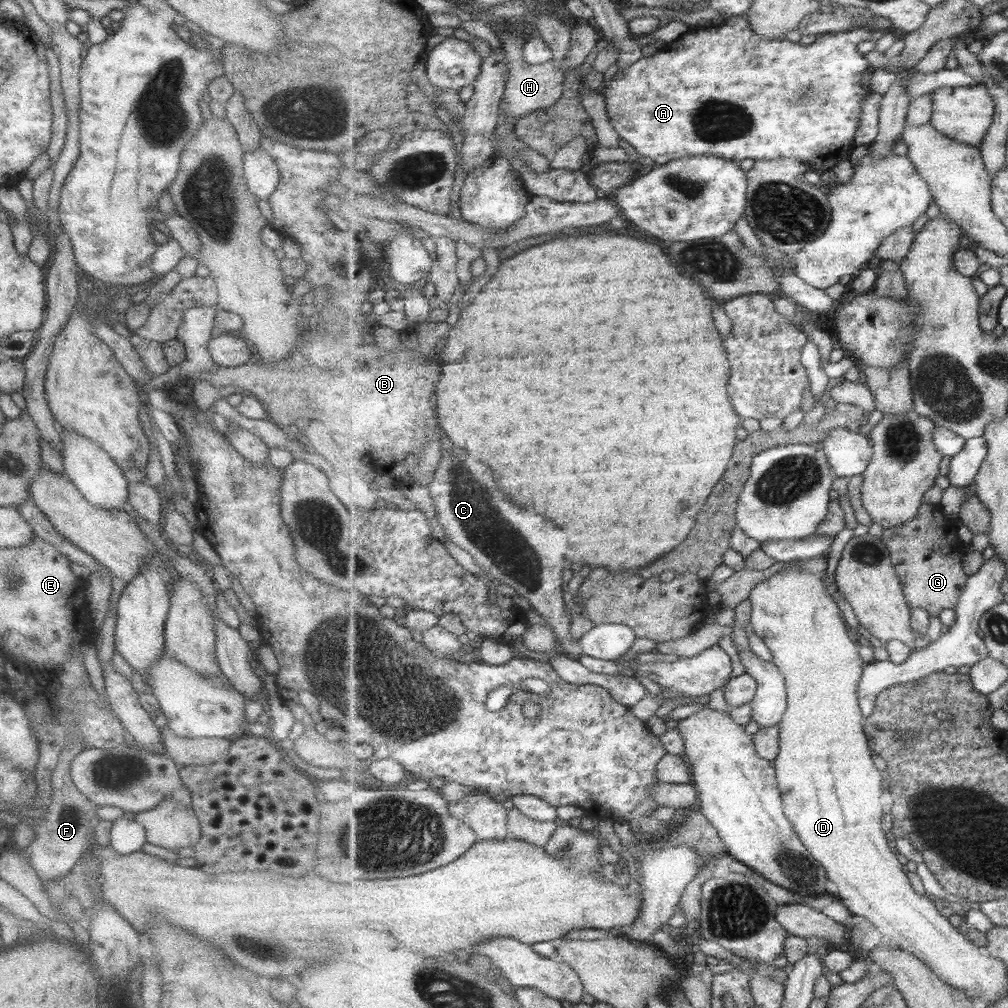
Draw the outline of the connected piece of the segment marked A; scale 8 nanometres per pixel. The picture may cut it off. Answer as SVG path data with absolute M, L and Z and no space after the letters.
M731 17L718 25L705 24L691 29L683 34L679 40L671 42L663 47L655 56L643 57L631 67L621 70L609 83L604 83L602 93L606 97L608 113L611 116L613 126L621 139L635 149L641 157L649 157L659 165L685 158L687 156L713 155L719 158L727 158L740 163L741 160L783 160L785 158L797 158L804 164L813 168L827 167L832 170L837 164L844 162L847 154L855 148L855 138L863 116L863 101L871 91L872 72L875 67L865 58L865 54L859 50L859 44L872 39L872 31L869 28L853 28L847 32L829 32L829 34L817 35L813 44L803 45L787 40L765 40L763 36L755 34L750 27L748 19Z

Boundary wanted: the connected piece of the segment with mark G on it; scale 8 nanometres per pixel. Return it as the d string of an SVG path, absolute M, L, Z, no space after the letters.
M923 503L919 508L917 518L905 522L902 525L883 530L882 541L890 550L895 570L902 579L903 590L906 591L907 603L911 608L921 608L930 616L939 616L943 610L955 610L959 604L961 595L966 589L968 576L963 568L963 556L966 546L957 538L957 525L954 518L946 515L939 505Z

